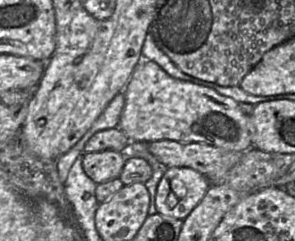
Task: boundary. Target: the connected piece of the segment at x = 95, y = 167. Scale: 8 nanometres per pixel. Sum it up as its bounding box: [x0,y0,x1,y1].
[82,152,126,184]

